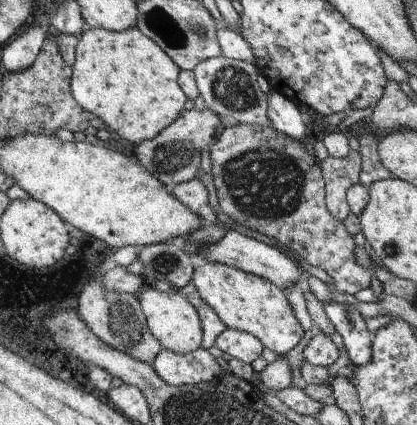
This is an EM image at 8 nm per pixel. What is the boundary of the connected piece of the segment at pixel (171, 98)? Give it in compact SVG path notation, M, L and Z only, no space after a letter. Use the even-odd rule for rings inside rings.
M136 26L120 32L93 28L78 39L70 87L81 107L99 116L109 132L139 145L141 141L155 139L159 133L172 125L179 118L179 113L185 109L187 97L179 87L180 71L171 57L162 51L155 41L145 37Z

